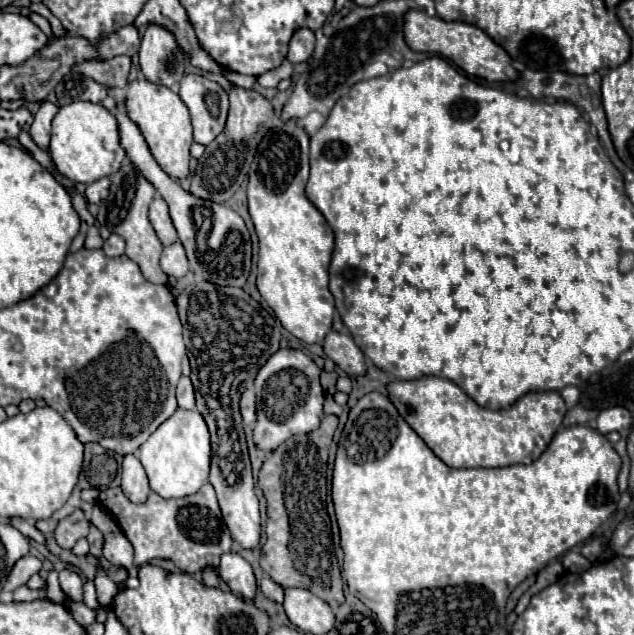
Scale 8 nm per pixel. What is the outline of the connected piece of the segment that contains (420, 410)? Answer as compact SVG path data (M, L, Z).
M423 376L417 380L393 380L387 384L387 396L401 418L423 438L423 442L451 468L497 468L511 464L531 464L561 428L567 406L559 392L529 392L517 404L505 410L489 410L471 400L457 384L439 376Z

